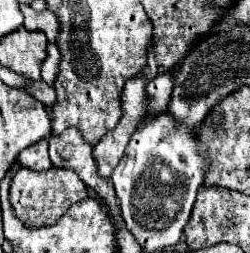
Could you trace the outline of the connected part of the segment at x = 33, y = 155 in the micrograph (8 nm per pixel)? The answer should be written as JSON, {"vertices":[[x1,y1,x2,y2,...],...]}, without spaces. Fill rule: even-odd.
{"vertices":[[47,139,23,149,23,153,19,153,17,157,19,167,27,167,33,171,47,171,51,169,51,161,47,157]]}

